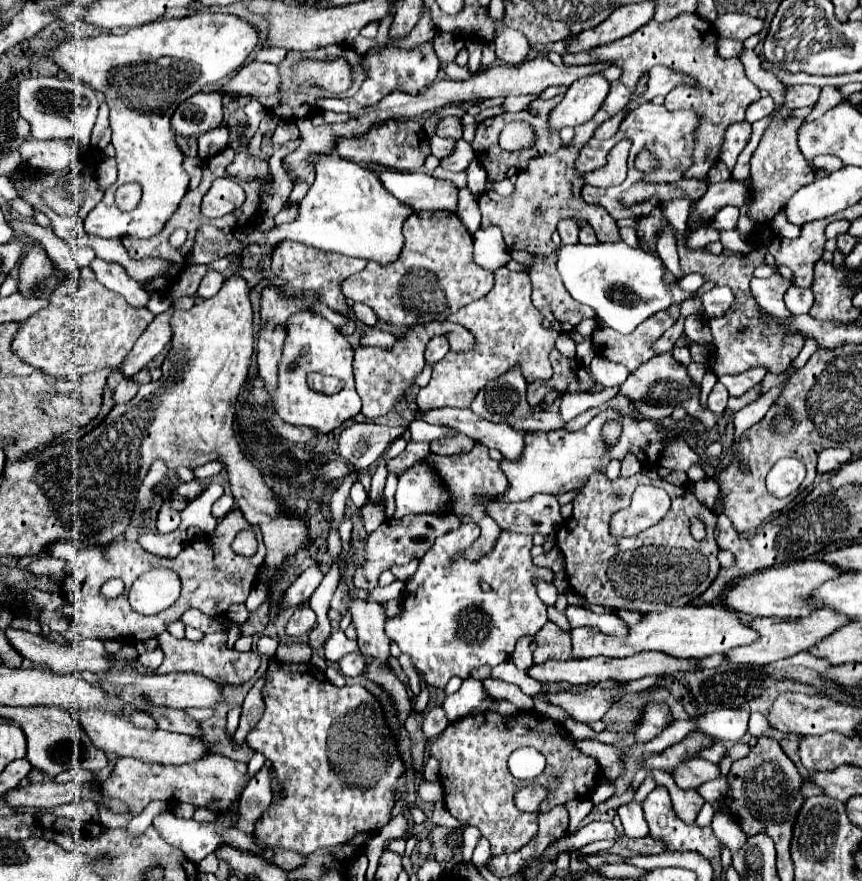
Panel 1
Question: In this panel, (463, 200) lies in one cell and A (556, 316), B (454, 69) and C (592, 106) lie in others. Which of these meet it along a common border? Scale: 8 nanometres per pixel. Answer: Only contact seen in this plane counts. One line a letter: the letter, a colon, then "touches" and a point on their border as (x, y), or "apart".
A: touches (480, 213)
B: apart
C: apart

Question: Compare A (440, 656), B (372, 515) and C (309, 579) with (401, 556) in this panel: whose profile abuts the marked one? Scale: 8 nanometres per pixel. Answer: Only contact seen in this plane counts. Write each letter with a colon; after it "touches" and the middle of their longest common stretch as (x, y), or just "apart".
A: touches (439, 537)
B: touches (378, 527)
C: apart

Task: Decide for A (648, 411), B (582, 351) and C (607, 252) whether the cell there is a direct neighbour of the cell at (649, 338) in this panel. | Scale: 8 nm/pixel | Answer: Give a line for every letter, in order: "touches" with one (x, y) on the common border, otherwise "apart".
A: touches (644, 362)
B: touches (594, 347)
C: touches (639, 325)

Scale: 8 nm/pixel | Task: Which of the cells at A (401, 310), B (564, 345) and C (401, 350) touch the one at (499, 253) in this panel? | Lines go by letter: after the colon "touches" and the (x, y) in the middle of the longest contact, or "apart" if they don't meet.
A: touches (475, 261)
B: apart
C: apart

